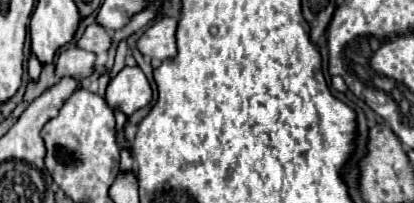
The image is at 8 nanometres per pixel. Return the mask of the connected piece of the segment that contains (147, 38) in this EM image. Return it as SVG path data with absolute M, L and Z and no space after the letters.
M163 18L151 24L137 40L139 52L149 60L167 60L177 54L175 46L177 18Z

